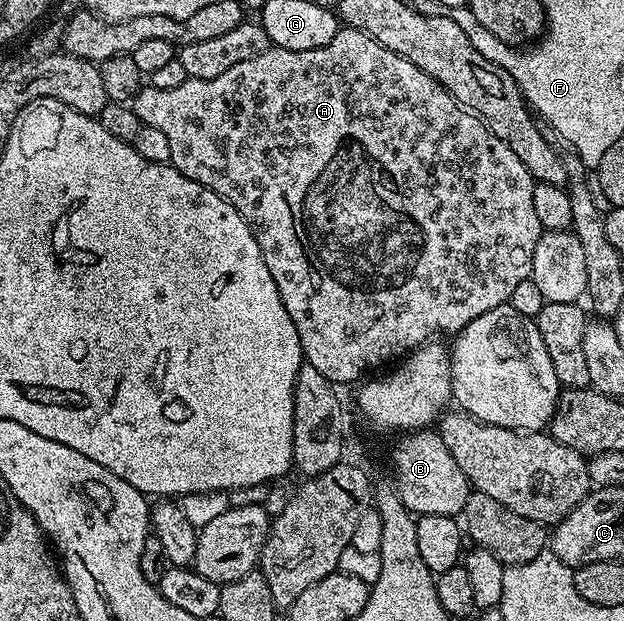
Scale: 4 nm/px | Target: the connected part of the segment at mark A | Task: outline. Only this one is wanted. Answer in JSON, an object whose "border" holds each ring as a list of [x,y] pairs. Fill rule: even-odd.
{"border":[[[340,28],[333,36],[333,40],[329,40],[329,44],[325,44],[316,50],[272,48],[261,52],[261,56],[253,56],[253,60],[245,60],[242,64],[229,68],[229,72],[221,72],[221,76],[213,76],[213,80],[197,80],[187,77],[184,82],[177,84],[177,88],[157,88],[147,84],[144,85],[143,89],[138,90],[129,105],[137,112],[142,125],[161,128],[161,132],[168,138],[169,152],[171,153],[170,165],[177,167],[185,176],[189,176],[189,180],[197,180],[197,184],[217,192],[217,196],[221,196],[230,206],[237,208],[237,212],[245,220],[245,224],[249,224],[249,228],[261,248],[261,256],[265,256],[265,268],[269,268],[269,276],[273,276],[273,280],[277,284],[281,304],[285,304],[285,312],[289,312],[289,320],[293,320],[293,324],[297,328],[297,336],[301,340],[306,365],[317,368],[317,372],[321,372],[321,376],[325,376],[325,380],[336,384],[355,381],[355,383],[358,383],[364,377],[362,374],[366,370],[376,369],[375,371],[378,371],[380,369],[378,366],[382,362],[387,362],[390,358],[395,357],[395,359],[398,359],[410,351],[418,350],[420,346],[439,336],[439,333],[449,333],[448,335],[450,335],[452,332],[463,330],[470,322],[477,320],[477,316],[481,316],[498,306],[508,305],[517,284],[521,284],[521,280],[531,277],[533,254],[536,251],[539,238],[545,231],[541,220],[537,220],[537,211],[533,208],[533,188],[536,181],[525,168],[525,164],[521,164],[521,160],[517,160],[517,152],[513,152],[513,148],[509,148],[509,144],[497,140],[497,136],[493,136],[493,132],[487,129],[487,125],[470,110],[463,109],[463,105],[456,102],[453,95],[444,86],[437,84],[437,80],[433,80],[433,76],[421,72],[421,68],[417,68],[417,64],[397,56],[397,52],[385,48],[365,32],[354,28]]]}

